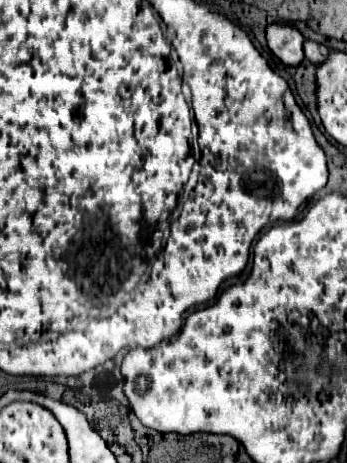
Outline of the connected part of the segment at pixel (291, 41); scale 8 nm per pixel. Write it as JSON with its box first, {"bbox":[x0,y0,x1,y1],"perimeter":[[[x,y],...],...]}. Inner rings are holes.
{"bbox":[267,24,303,66],"perimeter":[[[269,24],[267,26],[267,46],[269,50],[287,66],[297,66],[303,62],[303,36],[291,24]]]}

